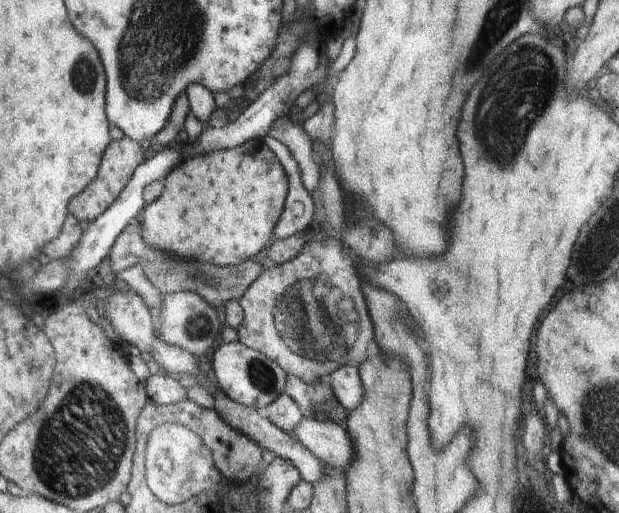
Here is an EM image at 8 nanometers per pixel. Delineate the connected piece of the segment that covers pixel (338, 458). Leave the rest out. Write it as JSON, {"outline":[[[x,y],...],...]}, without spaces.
{"outline":[[[304,417],[293,430],[297,440],[319,460],[343,471],[353,460],[353,444],[349,433],[335,422]]]}

